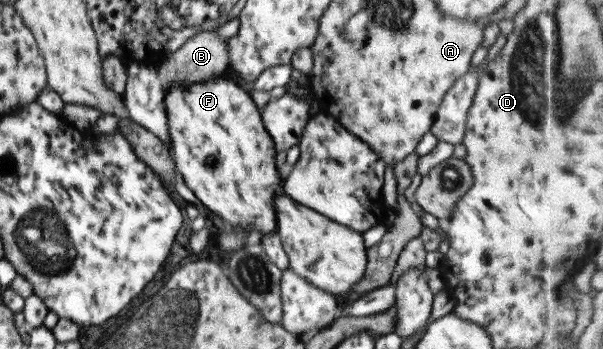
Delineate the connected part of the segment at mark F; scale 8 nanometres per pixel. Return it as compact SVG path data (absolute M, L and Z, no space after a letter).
M224 74L213 75L195 83L171 83L164 92L163 101L174 168L201 207L207 208L222 222L225 220L233 225L233 228L247 227L252 233L252 239L276 231L273 199L279 195L281 178L275 171L273 142L265 132L259 110L253 104L250 94Z

